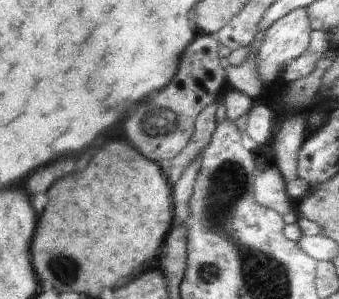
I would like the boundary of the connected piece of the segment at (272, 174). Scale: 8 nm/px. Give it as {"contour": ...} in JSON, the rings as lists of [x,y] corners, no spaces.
{"contour":[[[269,167],[255,177],[255,202],[263,208],[275,210],[280,215],[287,214],[292,208],[285,186],[286,182],[280,171],[276,167]]]}

